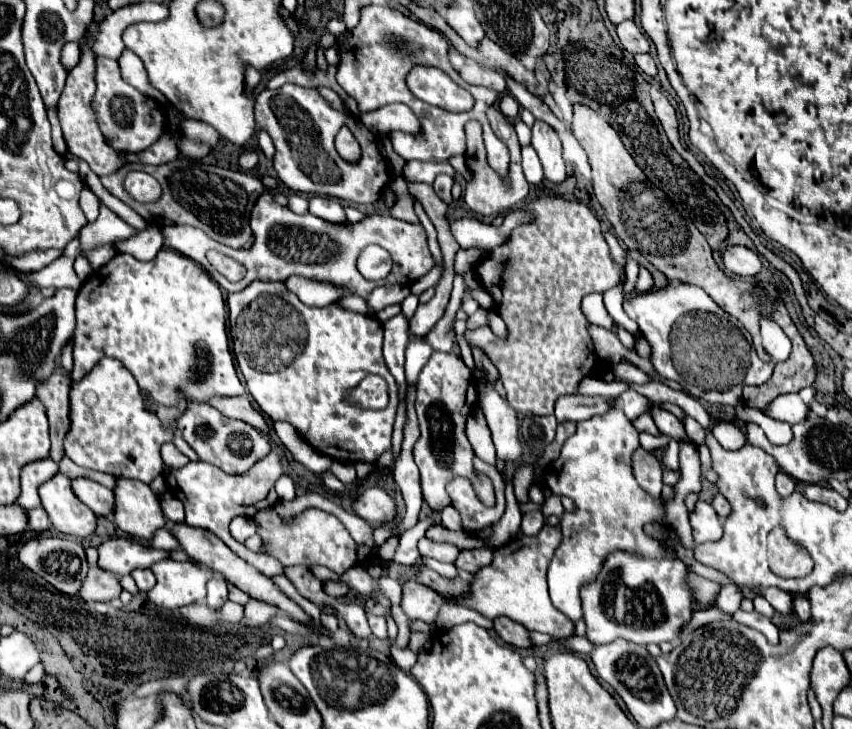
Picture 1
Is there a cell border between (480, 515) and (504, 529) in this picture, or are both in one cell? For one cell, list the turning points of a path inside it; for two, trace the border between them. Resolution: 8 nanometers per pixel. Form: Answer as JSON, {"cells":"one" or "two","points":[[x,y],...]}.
{"cells":"two","points":[[494,526],[494,524],[496,524],[501,519],[506,509],[506,482]]}

